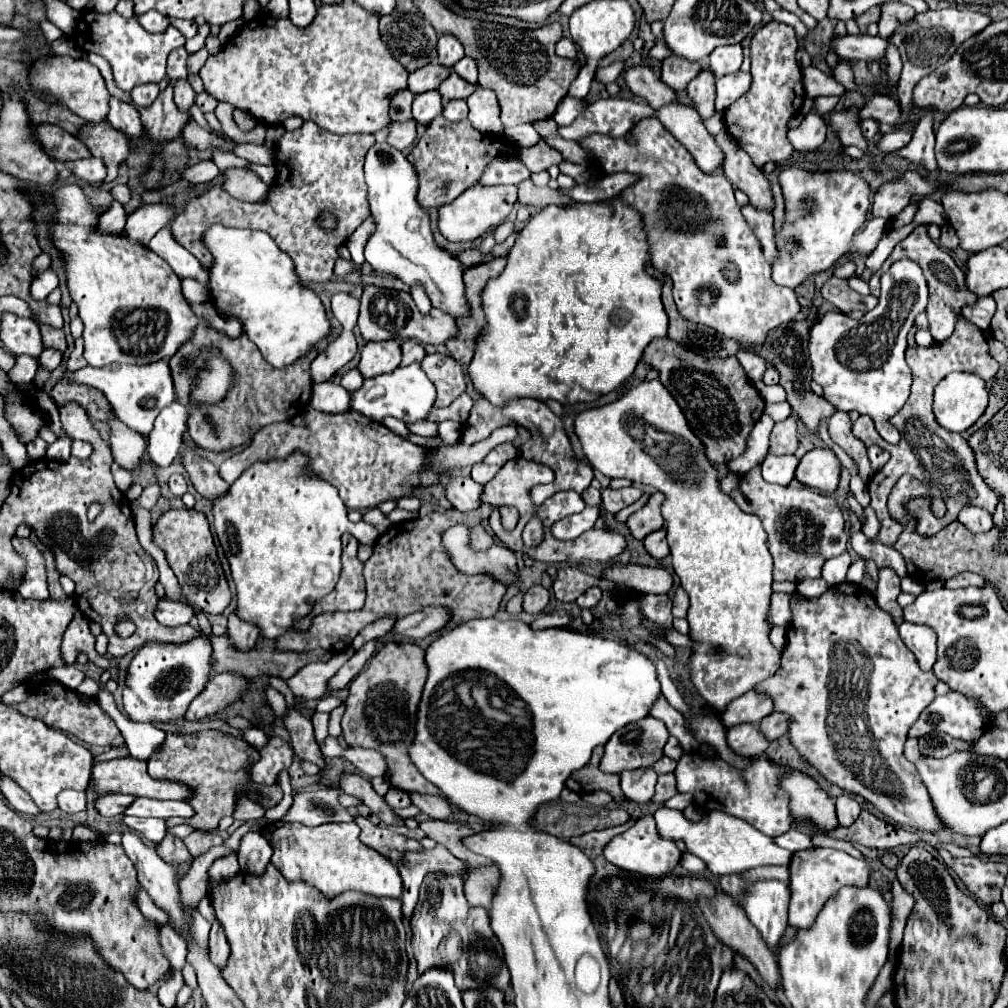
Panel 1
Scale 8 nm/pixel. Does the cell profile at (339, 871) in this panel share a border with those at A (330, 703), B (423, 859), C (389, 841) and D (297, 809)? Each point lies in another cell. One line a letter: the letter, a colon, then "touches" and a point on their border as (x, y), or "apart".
A: apart
B: touches (400, 879)
C: touches (370, 846)
D: touches (317, 825)

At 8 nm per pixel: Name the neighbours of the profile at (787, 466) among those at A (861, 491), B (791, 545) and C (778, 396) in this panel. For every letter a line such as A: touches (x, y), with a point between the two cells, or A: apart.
A: apart
B: touches (770, 482)
C: apart

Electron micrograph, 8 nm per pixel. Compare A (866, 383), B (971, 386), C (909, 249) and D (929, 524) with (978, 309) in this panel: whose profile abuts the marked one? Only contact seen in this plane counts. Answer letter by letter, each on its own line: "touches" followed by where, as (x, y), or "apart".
A: apart
B: apart
C: touches (968, 305)
D: touches (973, 324)

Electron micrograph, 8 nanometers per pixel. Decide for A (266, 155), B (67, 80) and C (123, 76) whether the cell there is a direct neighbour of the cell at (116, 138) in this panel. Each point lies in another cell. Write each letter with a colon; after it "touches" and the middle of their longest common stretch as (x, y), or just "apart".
A: apart
B: touches (97, 122)
C: apart

